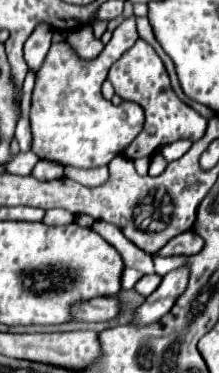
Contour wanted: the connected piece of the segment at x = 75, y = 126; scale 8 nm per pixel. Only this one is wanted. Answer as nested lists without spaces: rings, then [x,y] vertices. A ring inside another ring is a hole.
[[[134,17],[124,19],[110,43],[102,49],[102,53],[90,61],[80,61],[70,45],[54,43],[44,59],[44,65],[36,73],[36,85],[32,91],[32,107],[30,107],[30,125],[32,125],[32,151],[40,159],[56,161],[60,165],[70,167],[104,167],[116,155],[124,153],[124,149],[138,137],[144,129],[144,109],[138,103],[122,101],[120,105],[112,105],[112,101],[102,97],[102,81],[108,75],[112,63],[128,51],[138,39]]]

